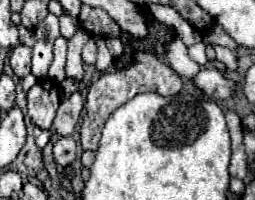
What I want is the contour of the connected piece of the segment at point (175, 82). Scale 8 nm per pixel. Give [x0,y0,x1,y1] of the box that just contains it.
[80,53,182,151]

